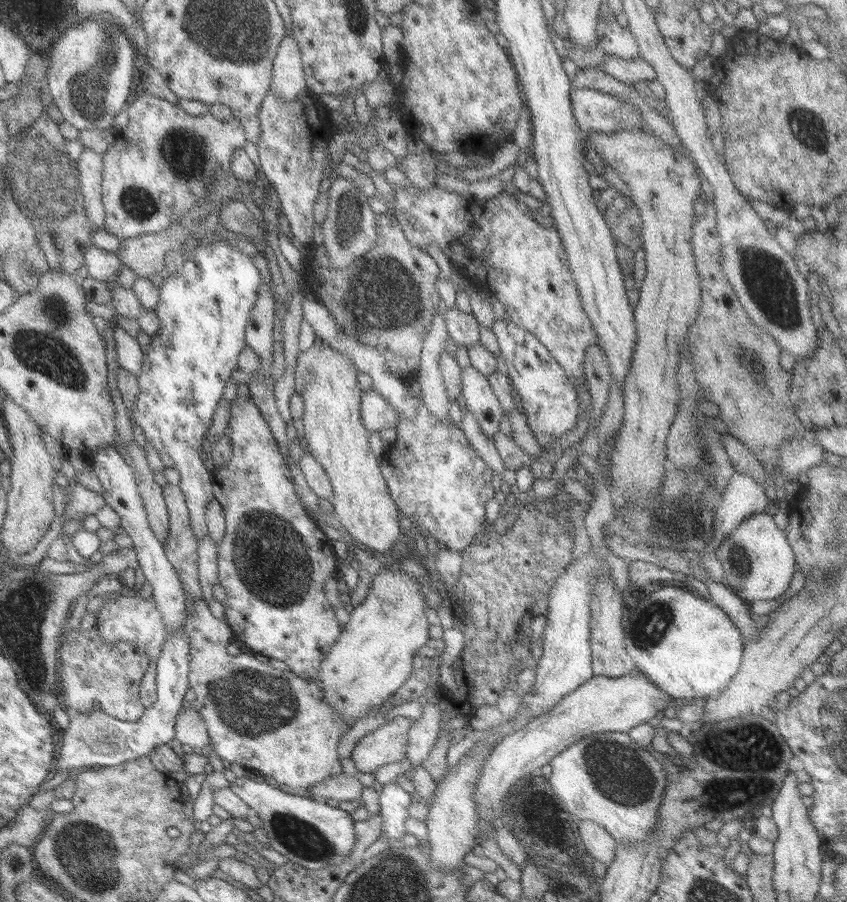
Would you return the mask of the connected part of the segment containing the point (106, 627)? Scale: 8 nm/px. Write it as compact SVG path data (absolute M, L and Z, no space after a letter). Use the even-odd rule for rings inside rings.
M119 594L115 599L110 599L103 603L98 614L91 618L90 623L98 630L100 639L105 644L123 641L133 643L143 649L143 652L148 656L148 667L139 683L138 700L144 708L151 706L155 702L156 696L154 679L156 660L166 639L163 623L161 622L159 611L155 608L155 603L151 598L143 599L139 594L134 594L131 597Z

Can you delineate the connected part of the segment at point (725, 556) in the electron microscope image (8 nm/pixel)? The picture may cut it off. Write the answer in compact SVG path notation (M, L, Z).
M763 511L752 514L741 522L714 548L713 554L719 559L723 584L748 605L755 600L777 599L789 586L789 581L796 572L792 549L784 531L779 530L773 523L773 517Z

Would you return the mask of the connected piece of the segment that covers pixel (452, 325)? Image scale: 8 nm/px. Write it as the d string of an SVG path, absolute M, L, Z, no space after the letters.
M456 308L444 312L446 334L453 340L455 346L460 344L466 349L470 344L478 342L478 322L469 313L463 313Z

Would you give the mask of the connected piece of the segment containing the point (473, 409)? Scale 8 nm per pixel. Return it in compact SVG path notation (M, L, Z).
M470 366L460 370L459 402L462 410L473 416L483 435L492 439L504 413L491 392L486 376Z

